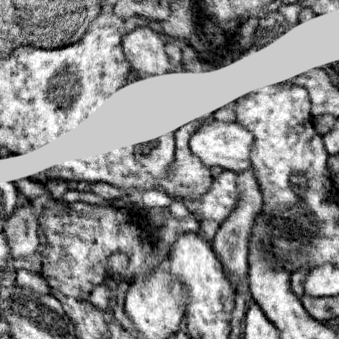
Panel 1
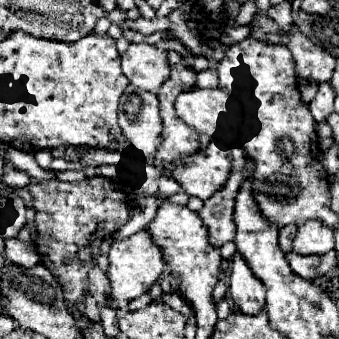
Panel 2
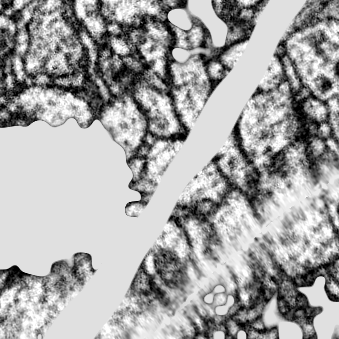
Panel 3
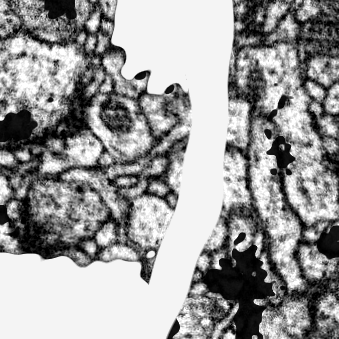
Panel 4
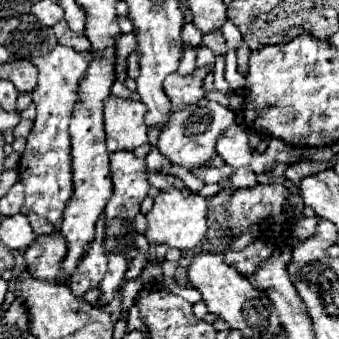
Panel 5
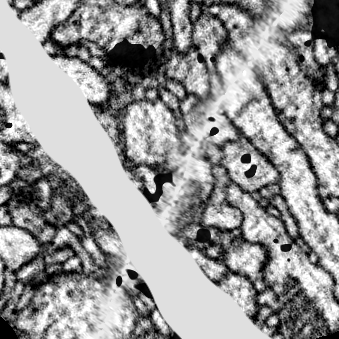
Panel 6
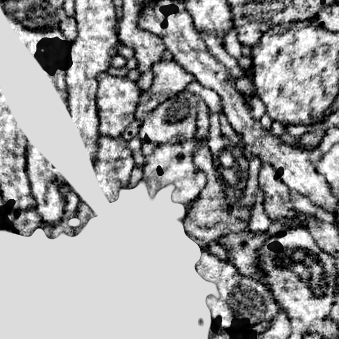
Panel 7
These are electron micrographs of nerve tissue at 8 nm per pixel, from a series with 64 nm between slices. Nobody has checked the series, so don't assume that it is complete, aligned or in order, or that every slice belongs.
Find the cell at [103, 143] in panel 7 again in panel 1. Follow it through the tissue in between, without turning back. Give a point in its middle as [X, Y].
[217, 203]

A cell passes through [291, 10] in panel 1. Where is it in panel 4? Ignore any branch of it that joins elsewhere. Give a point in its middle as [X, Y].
[287, 29]

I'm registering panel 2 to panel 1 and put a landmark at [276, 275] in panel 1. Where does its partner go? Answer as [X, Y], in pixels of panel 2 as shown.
[262, 234]

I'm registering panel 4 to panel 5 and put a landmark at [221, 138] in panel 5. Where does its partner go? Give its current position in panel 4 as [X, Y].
[95, 135]

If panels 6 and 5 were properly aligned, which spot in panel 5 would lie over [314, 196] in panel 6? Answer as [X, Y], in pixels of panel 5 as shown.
[89, 65]

